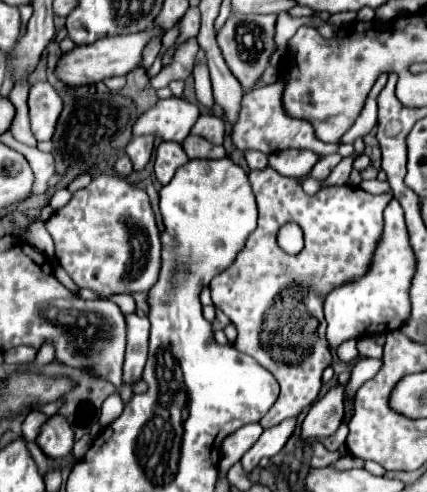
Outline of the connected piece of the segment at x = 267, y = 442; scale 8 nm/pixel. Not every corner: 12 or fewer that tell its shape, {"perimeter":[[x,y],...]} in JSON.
{"perimeter":[[297,418],[267,428],[241,460],[249,474],[273,458],[295,432]]}

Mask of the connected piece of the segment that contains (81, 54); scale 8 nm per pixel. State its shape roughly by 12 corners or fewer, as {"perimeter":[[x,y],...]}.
{"perimeter":[[163,32],[101,38],[61,54],[55,76],[89,86],[135,70]]}

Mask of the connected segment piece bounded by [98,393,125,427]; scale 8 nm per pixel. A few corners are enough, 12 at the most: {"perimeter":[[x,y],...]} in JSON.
{"perimeter":[[119,394],[102,404],[98,422],[108,426],[122,414]]}

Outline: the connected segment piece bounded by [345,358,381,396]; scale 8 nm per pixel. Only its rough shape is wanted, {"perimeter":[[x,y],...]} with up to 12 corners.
{"perimeter":[[361,358],[353,366],[345,394],[353,396],[379,372],[381,360]]}

